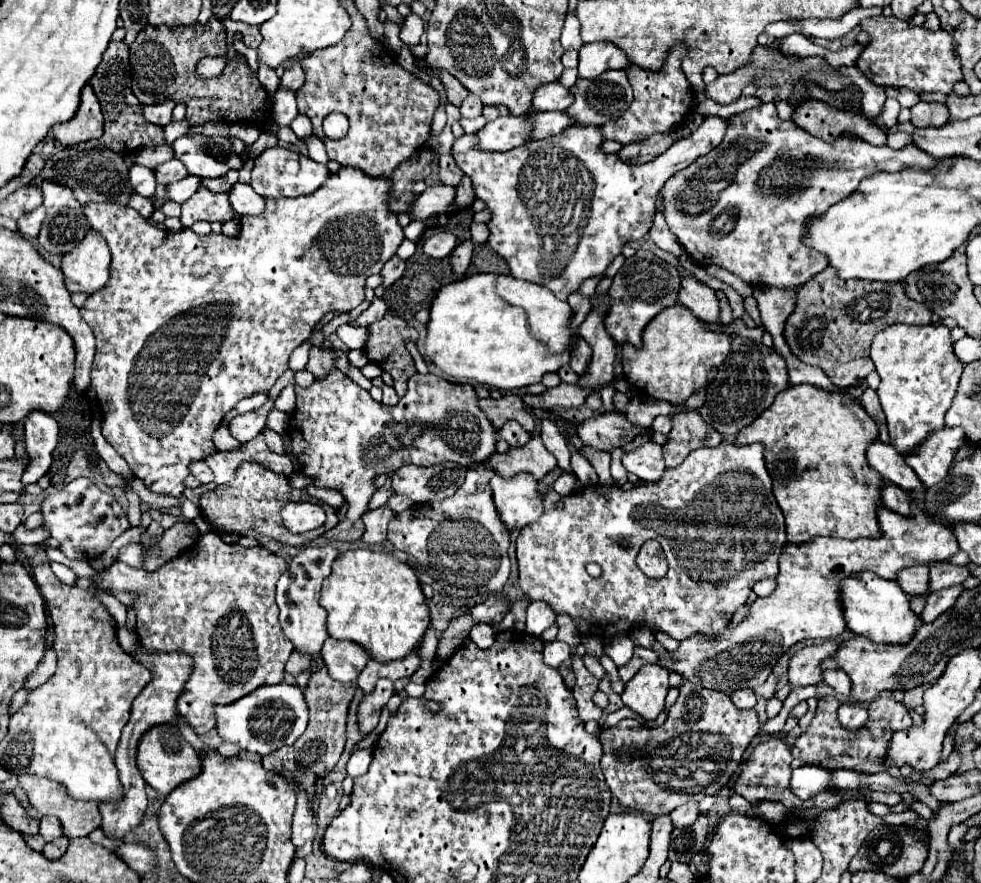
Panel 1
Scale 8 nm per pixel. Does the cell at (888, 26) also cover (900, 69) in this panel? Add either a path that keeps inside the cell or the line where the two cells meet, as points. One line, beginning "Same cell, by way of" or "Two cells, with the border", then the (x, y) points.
Same cell, by way of (896, 46)

